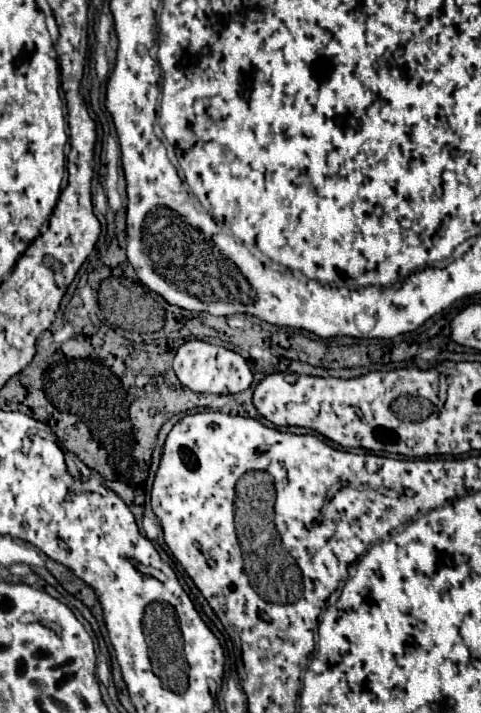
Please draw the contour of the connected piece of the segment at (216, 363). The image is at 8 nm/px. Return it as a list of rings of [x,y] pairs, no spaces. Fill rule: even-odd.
[[[189,340],[185,342],[173,360],[173,370],[179,382],[193,392],[209,392],[209,394],[235,394],[247,390],[253,384],[253,372],[247,360],[227,348],[203,342],[203,340]]]

